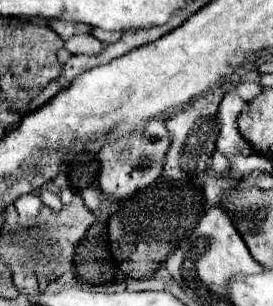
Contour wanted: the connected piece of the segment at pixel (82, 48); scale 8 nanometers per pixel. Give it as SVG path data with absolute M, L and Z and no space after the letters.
M73 35L65 41L65 49L71 55L93 55L103 49L103 43L97 41L93 35Z

